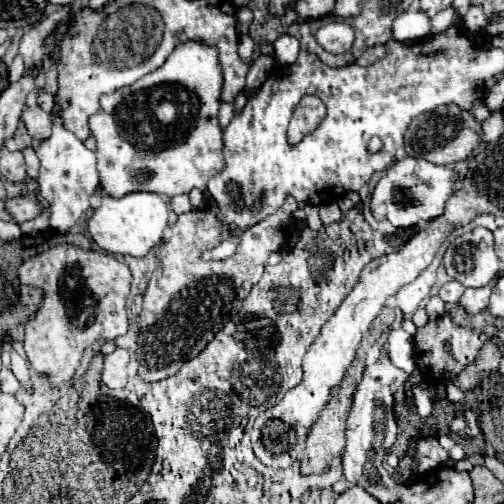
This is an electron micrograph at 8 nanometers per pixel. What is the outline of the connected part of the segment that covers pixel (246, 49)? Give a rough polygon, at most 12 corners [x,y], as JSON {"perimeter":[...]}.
{"perimeter":[[241,36],[239,54],[249,64],[253,54],[253,40]]}

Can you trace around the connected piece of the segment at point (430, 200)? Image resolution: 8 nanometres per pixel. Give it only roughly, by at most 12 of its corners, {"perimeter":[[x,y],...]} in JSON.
{"perimeter":[[425,158],[385,170],[371,194],[391,235],[443,214],[455,172]]}

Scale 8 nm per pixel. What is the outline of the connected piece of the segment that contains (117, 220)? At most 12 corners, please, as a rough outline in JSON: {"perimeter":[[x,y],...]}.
{"perimeter":[[161,194],[103,196],[89,232],[109,254],[145,256],[163,240]]}

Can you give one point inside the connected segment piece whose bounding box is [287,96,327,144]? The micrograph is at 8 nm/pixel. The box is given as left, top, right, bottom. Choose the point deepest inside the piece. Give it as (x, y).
(310, 111)

